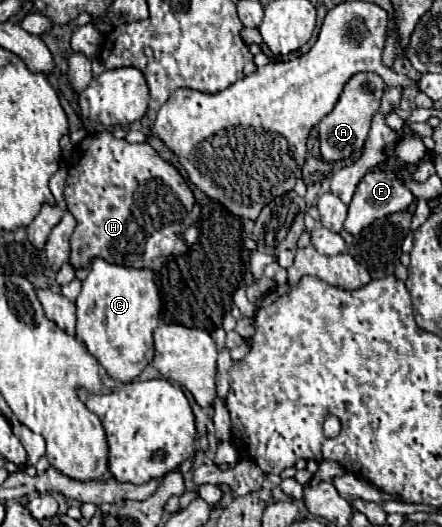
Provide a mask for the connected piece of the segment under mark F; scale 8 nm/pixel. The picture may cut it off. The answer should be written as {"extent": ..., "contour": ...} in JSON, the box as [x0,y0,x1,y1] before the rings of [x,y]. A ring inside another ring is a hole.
{"extent":[344,169,414,235],"contour":[[[374,169],[374,171],[368,171],[362,181],[358,183],[356,187],[356,193],[348,205],[348,217],[344,221],[344,229],[350,233],[350,235],[358,235],[362,231],[362,227],[370,225],[374,219],[378,217],[386,217],[390,213],[396,213],[396,211],[404,211],[408,209],[408,205],[414,201],[414,195],[412,191],[404,185],[404,181],[398,177],[396,171],[382,171],[382,169]]]}

